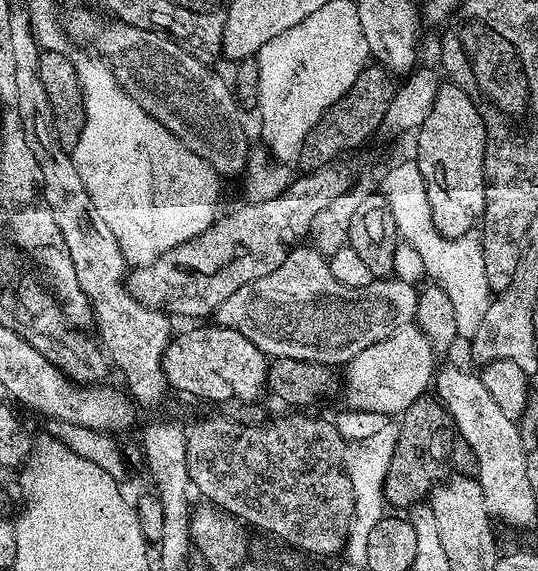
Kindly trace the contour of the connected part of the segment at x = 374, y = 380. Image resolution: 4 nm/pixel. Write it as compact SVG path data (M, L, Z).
M416 323L404 325L387 336L386 340L365 348L346 363L343 372L344 405L350 410L365 411L369 416L397 416L404 413L428 391L426 388L428 384L430 387L437 366L434 357L433 346Z

